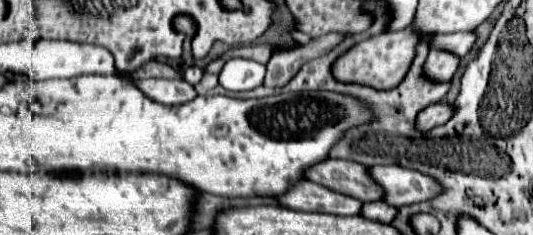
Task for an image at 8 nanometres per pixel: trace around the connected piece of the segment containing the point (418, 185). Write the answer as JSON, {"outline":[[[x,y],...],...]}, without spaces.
{"outline":[[[371,166],[371,174],[383,182],[385,202],[401,208],[417,202],[427,202],[443,192],[439,180],[419,170],[403,166]]]}

